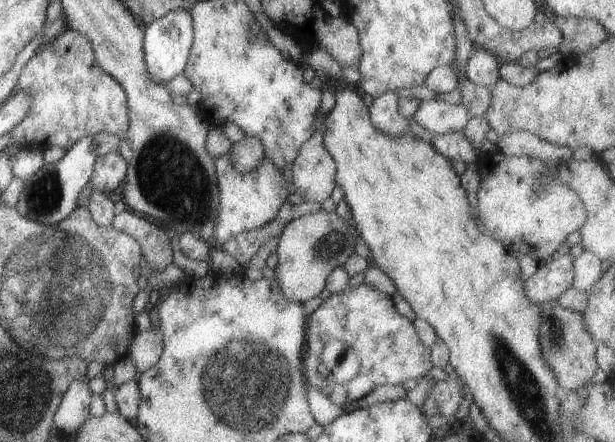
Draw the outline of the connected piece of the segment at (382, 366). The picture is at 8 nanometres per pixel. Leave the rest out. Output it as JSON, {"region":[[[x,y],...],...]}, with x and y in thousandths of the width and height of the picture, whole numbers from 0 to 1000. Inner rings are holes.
{"region":[[[593,638],[538,665],[498,715],[498,726],[498,792],[489,826],[496,867],[517,880],[545,916],[569,914],[615,871],[654,871],[665,860],[680,860],[701,830],[699,790],[681,771],[668,726],[642,701],[634,672]],[[538,769],[574,785],[584,814],[577,853],[551,871],[525,860],[514,837],[522,781]]]}

